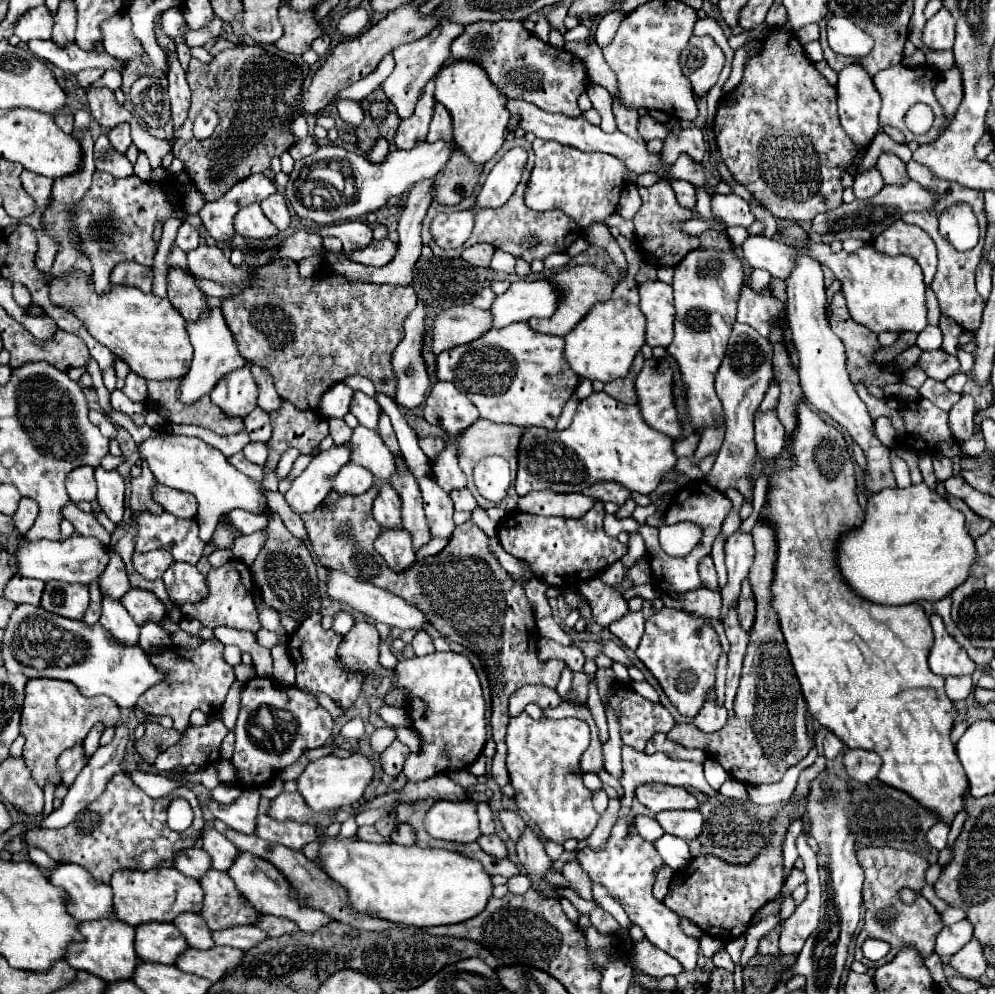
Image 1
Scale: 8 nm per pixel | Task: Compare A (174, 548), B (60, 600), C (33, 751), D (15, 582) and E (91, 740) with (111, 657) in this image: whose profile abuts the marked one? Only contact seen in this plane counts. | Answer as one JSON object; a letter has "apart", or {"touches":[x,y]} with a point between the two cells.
{"A":"apart","B":{"touches":[59,615]},"C":{"touches":[78,688]},"D":{"touches":[30,604]},"E":"apart"}

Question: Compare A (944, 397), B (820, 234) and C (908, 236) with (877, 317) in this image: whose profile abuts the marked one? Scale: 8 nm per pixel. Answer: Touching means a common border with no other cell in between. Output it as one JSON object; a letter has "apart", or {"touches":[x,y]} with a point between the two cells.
{"A":"apart","B":{"touches":[818,242]},"C":{"touches":[888,253]}}

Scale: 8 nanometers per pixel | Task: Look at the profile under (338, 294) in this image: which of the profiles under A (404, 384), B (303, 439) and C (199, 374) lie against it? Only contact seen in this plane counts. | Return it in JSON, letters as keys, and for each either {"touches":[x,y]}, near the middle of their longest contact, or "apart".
{"A":{"touches":[397,345]},"B":{"touches":[297,405]},"C":{"touches":[229,327]}}

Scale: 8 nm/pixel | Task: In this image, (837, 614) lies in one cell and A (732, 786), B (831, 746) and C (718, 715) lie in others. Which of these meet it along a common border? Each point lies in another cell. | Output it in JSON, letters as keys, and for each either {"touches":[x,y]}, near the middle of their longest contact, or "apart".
{"A":"apart","B":{"touches":[836,736]},"C":"apart"}

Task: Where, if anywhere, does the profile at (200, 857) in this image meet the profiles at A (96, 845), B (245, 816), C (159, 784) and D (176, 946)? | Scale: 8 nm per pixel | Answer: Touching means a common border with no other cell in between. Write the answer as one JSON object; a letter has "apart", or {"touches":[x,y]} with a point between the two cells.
{"A":{"touches":[180,852]},"B":"apart","C":"apart","D":"apart"}

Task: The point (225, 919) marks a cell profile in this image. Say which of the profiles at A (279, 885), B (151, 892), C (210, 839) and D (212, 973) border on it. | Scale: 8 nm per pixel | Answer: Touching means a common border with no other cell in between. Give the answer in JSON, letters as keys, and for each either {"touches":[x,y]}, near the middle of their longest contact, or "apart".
{"A":{"touches":[241,894]},"B":{"touches":[202,895]},"C":{"touches":[218,869]},"D":"apart"}

